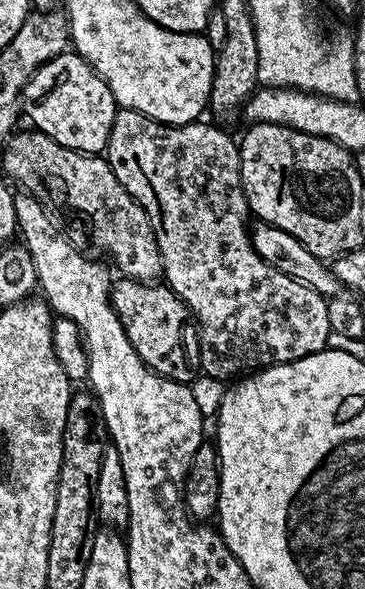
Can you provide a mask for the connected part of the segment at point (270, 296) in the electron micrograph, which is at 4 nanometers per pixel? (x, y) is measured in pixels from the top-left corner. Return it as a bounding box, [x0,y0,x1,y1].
[106,109,332,379]

